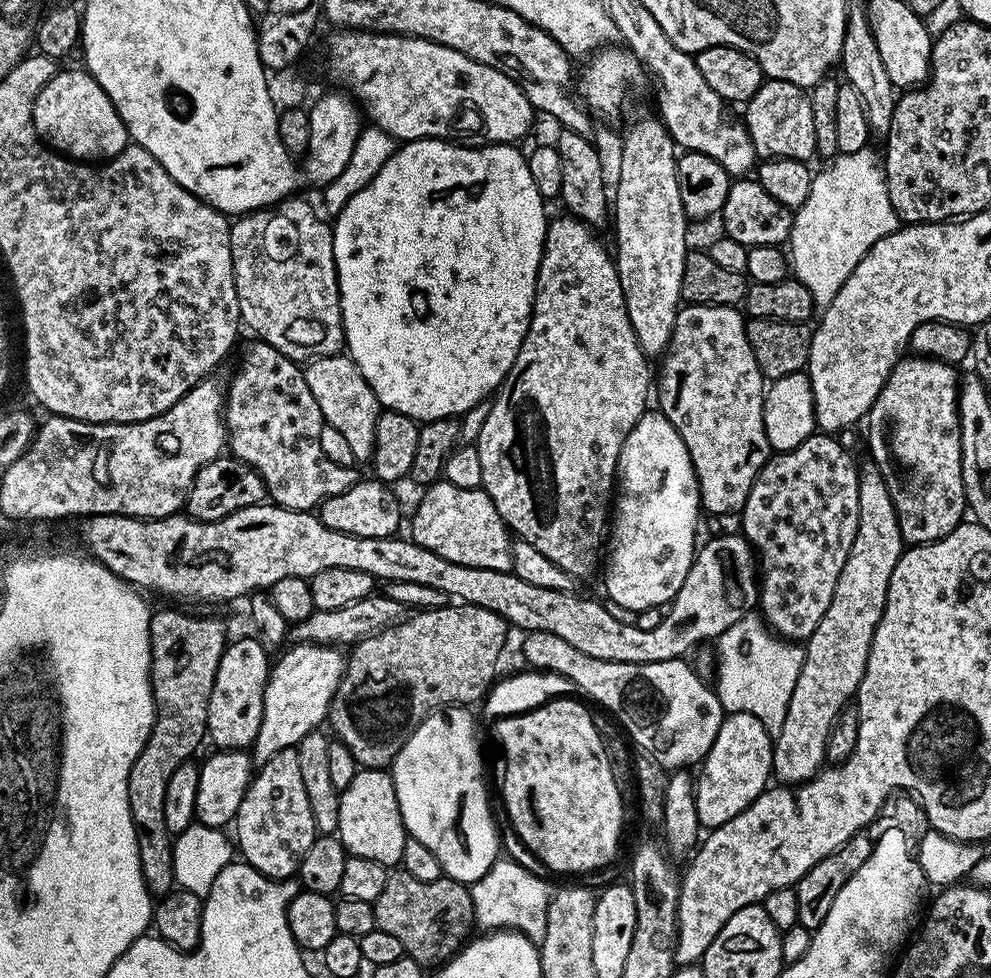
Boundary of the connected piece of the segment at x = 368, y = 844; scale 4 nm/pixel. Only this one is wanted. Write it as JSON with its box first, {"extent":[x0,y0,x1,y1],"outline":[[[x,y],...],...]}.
{"extent":[338,768,406,866],"outline":[[[360,768],[357,771],[354,782],[340,793],[338,835],[351,855],[370,858],[385,866],[399,865],[406,829],[391,771],[382,768]]]}

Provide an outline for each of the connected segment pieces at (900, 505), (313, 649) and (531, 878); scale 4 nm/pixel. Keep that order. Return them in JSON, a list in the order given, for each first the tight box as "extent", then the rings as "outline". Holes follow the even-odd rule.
[{"extent":[866,354,966,545],"outline":[[[915,354],[905,355],[898,363],[893,366],[892,373],[886,378],[878,398],[873,402],[872,408],[866,417],[868,424],[868,448],[872,451],[870,456],[871,463],[879,468],[886,486],[890,490],[890,498],[896,503],[896,513],[900,523],[900,533],[905,545],[929,544],[935,540],[946,538],[965,519],[966,501],[964,499],[964,487],[962,486],[962,450],[960,449],[960,406],[958,403],[958,376],[957,369],[950,364],[943,364],[937,360],[930,360],[926,356]]]},{"extent":[250,642,345,765],"outline":[[[296,642],[275,657],[268,673],[262,698],[262,720],[258,736],[250,749],[253,765],[270,762],[283,748],[295,748],[306,734],[317,731],[327,721],[328,707],[344,673],[345,653],[326,644]],[[321,724],[321,725],[320,725]]]},{"extent":[470,859,553,942],"outline":[[[497,859],[490,871],[470,888],[474,920],[484,930],[511,930],[521,932],[533,942],[546,934],[546,910],[552,901],[553,889],[540,876],[512,860]]]}]

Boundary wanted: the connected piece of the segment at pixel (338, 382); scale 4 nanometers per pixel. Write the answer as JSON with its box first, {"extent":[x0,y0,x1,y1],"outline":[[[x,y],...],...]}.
{"extent":[303,354,382,462],"outline":[[[347,354],[335,356],[317,356],[303,365],[306,386],[310,386],[310,394],[314,394],[314,402],[318,402],[318,410],[322,410],[325,425],[338,430],[346,437],[346,443],[357,462],[371,461],[374,450],[374,430],[382,411],[379,398],[374,390],[362,378],[362,370]]]}

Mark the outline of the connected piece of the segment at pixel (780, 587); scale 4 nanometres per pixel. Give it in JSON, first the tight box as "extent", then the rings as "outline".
{"extent":[738,434,860,642],"outline":[[[813,434],[805,438],[796,448],[790,449],[789,452],[773,455],[764,464],[764,469],[756,476],[754,486],[750,490],[750,494],[746,498],[744,507],[738,516],[741,526],[744,527],[742,529],[744,539],[762,557],[762,579],[759,581],[760,599],[758,601],[758,608],[762,613],[762,619],[777,636],[793,642],[807,641],[808,637],[814,634],[818,622],[822,622],[822,614],[826,614],[826,609],[830,607],[830,602],[834,598],[834,586],[838,582],[838,573],[842,570],[842,566],[846,566],[846,558],[848,557],[847,548],[852,544],[852,535],[858,530],[860,468],[858,464],[852,461],[851,454],[836,440],[839,439],[832,434]]]}

